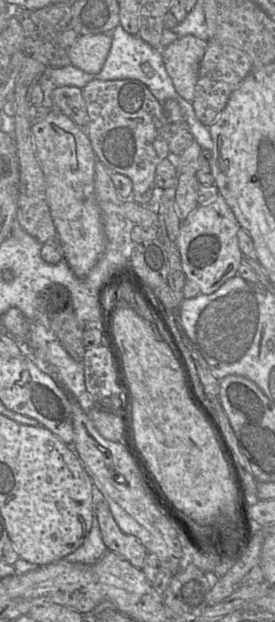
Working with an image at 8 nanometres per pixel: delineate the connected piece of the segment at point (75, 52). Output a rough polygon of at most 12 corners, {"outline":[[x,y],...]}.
{"outline":[[111,33],[81,36],[69,49],[71,64],[99,74]]}

